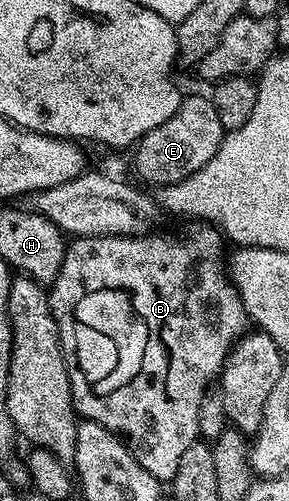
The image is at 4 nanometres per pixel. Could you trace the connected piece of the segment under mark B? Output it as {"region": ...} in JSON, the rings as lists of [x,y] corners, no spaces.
{"region":[[[193,223],[182,237],[172,237],[169,233],[154,231],[140,237],[79,237],[68,242],[63,259],[63,267],[59,267],[59,275],[51,283],[48,290],[49,306],[53,308],[53,318],[61,336],[61,350],[65,356],[65,366],[69,372],[69,382],[73,388],[73,407],[86,421],[94,421],[107,431],[125,442],[125,446],[135,455],[139,467],[143,471],[151,471],[155,479],[162,483],[172,482],[179,471],[179,459],[183,459],[183,451],[191,447],[199,437],[199,407],[205,398],[209,385],[218,380],[221,370],[233,345],[245,336],[251,322],[247,311],[237,294],[237,288],[229,280],[227,272],[226,238],[222,230],[208,223]]]}

